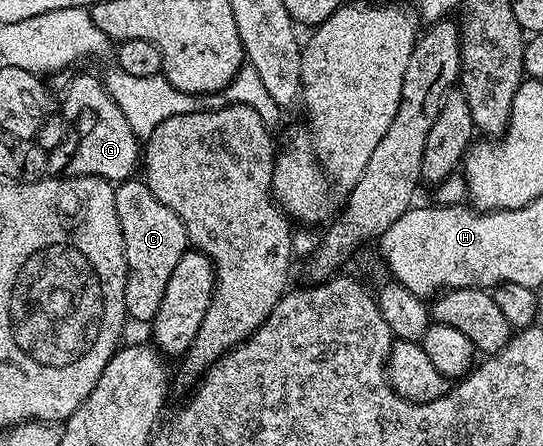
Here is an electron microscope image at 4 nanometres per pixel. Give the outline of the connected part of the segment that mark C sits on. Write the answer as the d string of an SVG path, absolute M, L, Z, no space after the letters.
M129 178L119 181L115 185L114 206L118 206L118 222L122 226L122 242L126 254L126 266L128 277L126 278L126 310L129 321L137 320L144 326L151 325L153 318L158 314L158 306L162 306L162 294L166 294L166 282L170 282L170 274L174 274L174 266L178 266L178 258L182 258L184 252L189 251L190 245L186 226L154 194L150 194L148 185L140 178Z

